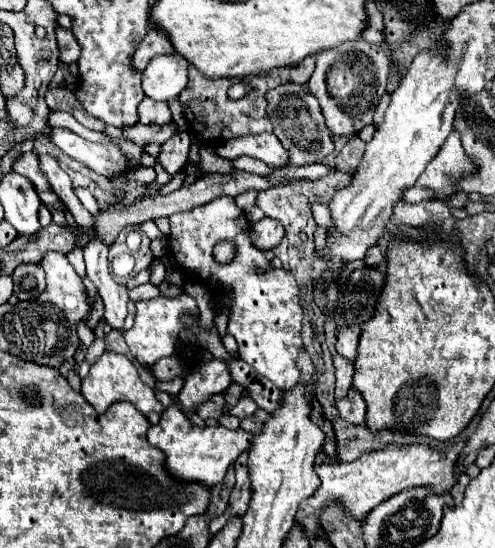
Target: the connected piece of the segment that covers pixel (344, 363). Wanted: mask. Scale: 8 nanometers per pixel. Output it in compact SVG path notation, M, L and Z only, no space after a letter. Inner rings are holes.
M340 354L334 356L334 366L336 366L336 398L342 398L348 394L352 386L352 376L356 368L354 368L354 362L350 362Z

